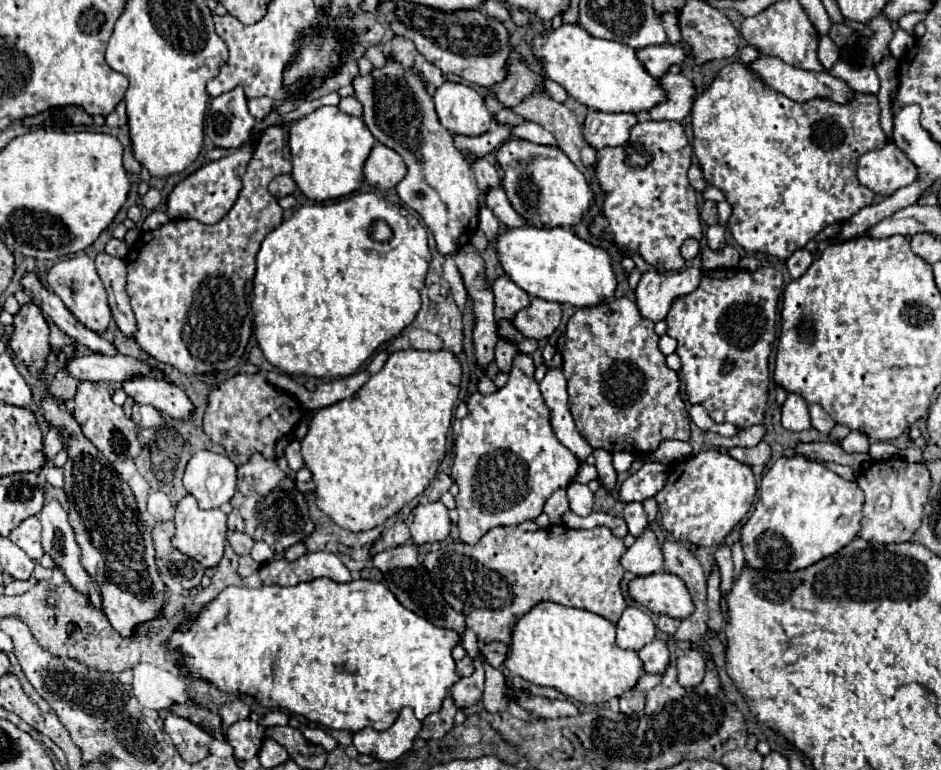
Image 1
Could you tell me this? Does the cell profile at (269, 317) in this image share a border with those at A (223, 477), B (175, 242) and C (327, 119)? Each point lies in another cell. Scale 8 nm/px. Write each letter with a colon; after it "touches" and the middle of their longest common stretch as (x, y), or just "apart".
A: apart
B: touches (259, 248)
C: touches (332, 199)

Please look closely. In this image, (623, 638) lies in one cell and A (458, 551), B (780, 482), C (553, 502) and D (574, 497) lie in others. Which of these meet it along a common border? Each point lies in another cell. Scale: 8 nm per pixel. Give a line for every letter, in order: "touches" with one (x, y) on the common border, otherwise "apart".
A: touches (621, 614)
B: apart
C: apart
D: apart

